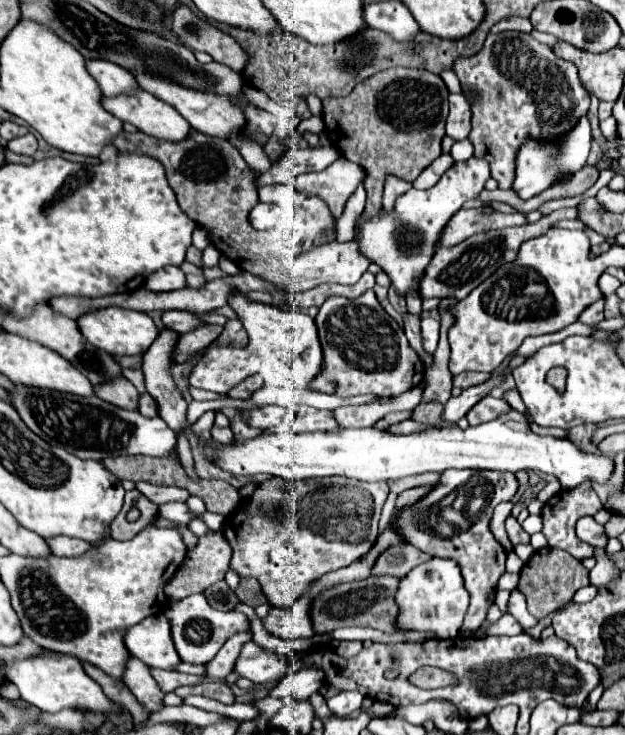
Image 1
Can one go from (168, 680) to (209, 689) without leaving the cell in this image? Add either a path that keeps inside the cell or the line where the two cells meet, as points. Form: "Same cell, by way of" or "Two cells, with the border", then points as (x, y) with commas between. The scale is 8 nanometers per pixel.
Two cells, with the border (174, 692), (177, 688), (186, 685), (202, 684), (203, 682)

